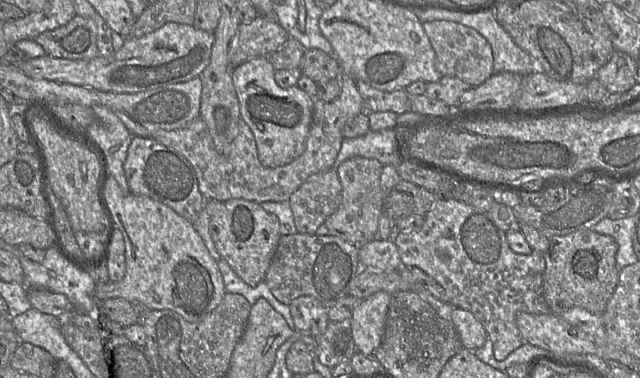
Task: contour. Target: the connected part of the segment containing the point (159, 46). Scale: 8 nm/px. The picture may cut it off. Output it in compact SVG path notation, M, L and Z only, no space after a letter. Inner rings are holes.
M168 23L140 38L126 38L121 49L110 58L98 55L92 59L69 60L44 54L27 58L17 66L33 79L91 87L99 91L138 93L199 77L210 62L214 40L214 32L200 30L193 25Z

